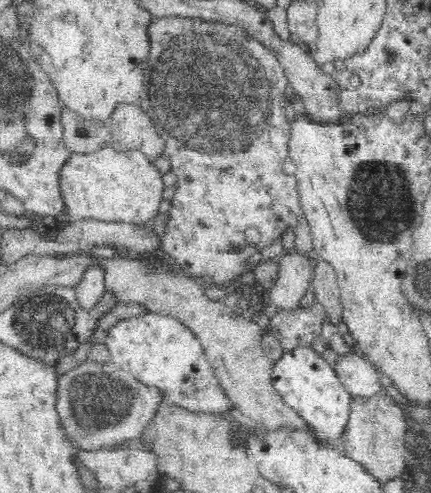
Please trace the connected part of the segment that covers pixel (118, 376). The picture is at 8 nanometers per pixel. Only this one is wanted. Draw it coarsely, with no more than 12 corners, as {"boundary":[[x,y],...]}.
{"boundary":[[118,368],[58,376],[57,413],[76,448],[143,436],[166,402]]}

